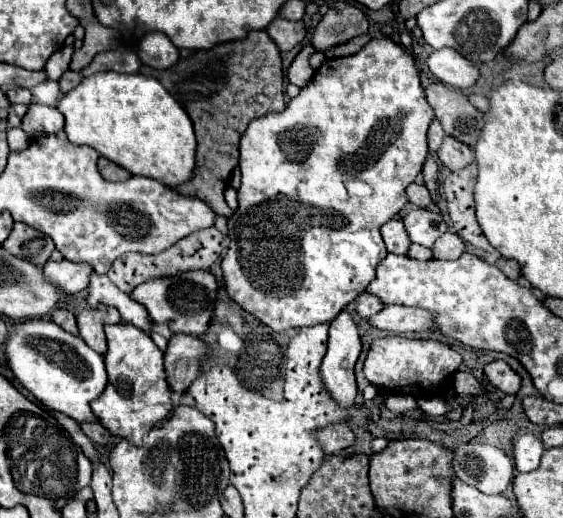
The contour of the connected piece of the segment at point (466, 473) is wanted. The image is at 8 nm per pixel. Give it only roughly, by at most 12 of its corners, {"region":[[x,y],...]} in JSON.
{"region":[[458,443],[458,479],[486,495],[504,493],[510,457],[492,445]]}

